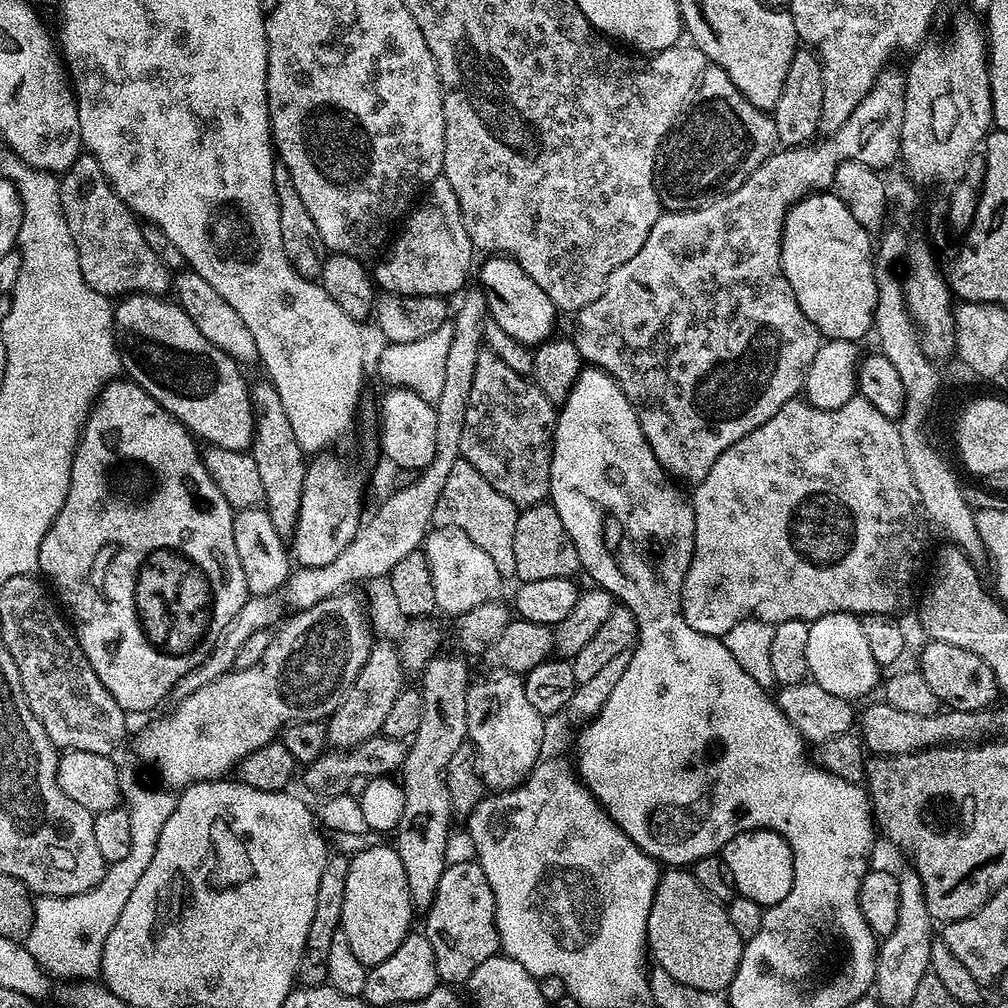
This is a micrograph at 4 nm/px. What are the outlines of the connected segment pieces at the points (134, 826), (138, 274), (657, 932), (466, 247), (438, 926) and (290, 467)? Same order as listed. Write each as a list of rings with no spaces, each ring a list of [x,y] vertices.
[[[125,779],[122,784],[122,796],[127,801],[130,814],[130,854],[122,862],[107,865],[102,882],[96,888],[73,896],[40,896],[32,905],[32,929],[26,937],[26,947],[38,963],[44,967],[49,977],[68,976],[72,982],[88,982],[100,976],[100,963],[110,930],[130,898],[130,890],[138,886],[138,878],[150,866],[154,850],[158,850],[158,834],[162,826],[174,814],[176,796],[163,787],[147,788],[136,780]]]
[[[82,154],[75,160],[70,167],[60,176],[60,193],[62,194],[62,214],[66,214],[66,226],[70,226],[70,234],[74,238],[74,246],[78,250],[78,266],[82,266],[82,278],[86,278],[86,282],[98,294],[109,298],[119,298],[121,296],[131,296],[134,292],[146,292],[150,296],[164,296],[165,293],[173,287],[174,276],[168,271],[166,266],[162,266],[162,262],[158,262],[158,257],[154,255],[154,250],[150,250],[150,246],[146,246],[146,238],[142,238],[142,224],[135,212],[130,211],[126,206],[126,202],[122,202],[122,198],[118,198],[118,194],[110,186],[110,182],[106,178],[106,174],[102,174],[102,166],[98,166],[98,162],[87,154]]]
[[[680,866],[661,871],[648,919],[648,951],[651,959],[656,959],[655,967],[686,986],[694,986],[694,990],[723,993],[738,970],[744,946],[745,941],[738,938],[730,922],[727,907],[706,894],[691,871]]]
[[[440,175],[433,184],[428,185],[426,195],[428,197],[421,204],[419,201],[407,213],[400,237],[391,241],[392,252],[386,253],[377,262],[376,272],[374,268],[375,283],[379,287],[381,284],[385,293],[403,297],[452,298],[452,295],[455,297],[469,283],[468,271],[472,268],[474,249],[462,222],[458,194],[454,194],[454,186],[450,186],[444,175]]]
[[[476,860],[448,864],[438,882],[434,902],[426,910],[422,925],[424,937],[434,946],[437,977],[445,985],[467,985],[470,974],[500,952],[500,935],[496,929],[494,890]]]
[[[261,378],[257,384],[251,385],[252,413],[256,415],[256,429],[252,435],[251,453],[254,466],[258,466],[258,475],[264,491],[263,507],[270,514],[270,522],[274,522],[274,530],[282,537],[291,537],[298,522],[298,506],[302,506],[302,482],[306,478],[306,454],[302,446],[298,446],[298,438],[294,438],[294,429],[290,426],[290,418],[286,418],[286,409],[282,406],[282,398],[278,398],[278,390],[271,380]]]

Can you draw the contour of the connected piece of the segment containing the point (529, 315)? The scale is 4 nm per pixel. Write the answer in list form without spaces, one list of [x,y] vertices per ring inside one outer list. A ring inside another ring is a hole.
[[[492,254],[480,268],[480,282],[485,298],[488,299],[488,315],[491,323],[502,326],[510,338],[518,338],[518,342],[535,346],[544,343],[553,335],[556,328],[558,309],[546,293],[538,287],[538,282],[518,266],[512,257],[503,254]]]

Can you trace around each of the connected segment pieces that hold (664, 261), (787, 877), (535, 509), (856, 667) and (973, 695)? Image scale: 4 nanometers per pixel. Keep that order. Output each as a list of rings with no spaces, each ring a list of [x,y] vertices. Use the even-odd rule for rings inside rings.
[[[886,66],[881,70],[874,86],[870,86],[866,98],[862,98],[862,102],[858,102],[858,106],[854,106],[854,114],[850,114],[850,118],[846,118],[846,122],[842,122],[842,126],[837,132],[820,138],[824,140],[817,139],[809,144],[800,144],[797,148],[781,147],[773,152],[770,158],[766,158],[766,162],[762,162],[762,166],[758,166],[758,170],[754,170],[754,174],[750,174],[750,178],[746,178],[746,182],[742,182],[742,186],[738,186],[738,190],[727,192],[725,196],[718,196],[715,200],[707,201],[689,212],[665,211],[658,218],[658,222],[654,222],[646,242],[642,242],[642,250],[638,250],[638,254],[634,254],[634,258],[630,258],[630,262],[622,262],[622,266],[618,266],[614,270],[614,274],[610,274],[610,278],[604,284],[602,294],[598,298],[594,298],[594,302],[590,302],[590,306],[575,313],[576,333],[574,333],[574,339],[581,361],[585,365],[600,368],[610,378],[614,378],[614,382],[618,382],[622,394],[626,394],[628,401],[636,407],[642,434],[646,438],[650,450],[654,450],[654,458],[658,458],[658,462],[664,467],[669,477],[675,478],[677,481],[699,482],[704,480],[710,466],[714,466],[714,462],[718,462],[718,458],[726,449],[734,446],[734,442],[746,438],[746,434],[758,430],[758,426],[770,422],[770,418],[774,418],[774,414],[778,414],[778,410],[782,410],[782,406],[786,402],[795,400],[801,395],[804,387],[804,373],[808,371],[810,362],[814,362],[814,354],[818,354],[822,337],[814,326],[814,322],[810,322],[810,318],[806,318],[806,314],[802,314],[802,306],[798,306],[798,298],[794,294],[794,290],[790,290],[790,282],[786,282],[784,277],[782,246],[780,245],[784,220],[788,217],[788,211],[799,200],[805,200],[814,192],[829,191],[835,185],[838,166],[842,162],[853,160],[862,162],[862,166],[867,168],[885,170],[884,168],[888,168],[892,163],[900,160],[902,117],[906,114],[906,82],[904,81],[905,73],[901,69],[899,72],[898,69],[892,67]]]
[[[764,828],[743,832],[726,842],[722,855],[726,866],[730,866],[730,874],[734,874],[737,893],[750,898],[750,902],[758,902],[766,909],[790,894],[794,882],[794,858],[790,846],[778,833],[767,832]]]
[[[550,502],[535,504],[520,512],[518,526],[514,526],[514,570],[515,579],[520,582],[572,578],[576,576],[575,572],[581,571],[574,538],[570,538],[566,526],[562,526],[562,518],[558,518],[558,510],[554,510]]]
[[[831,612],[822,618],[811,621],[808,625],[810,638],[806,642],[806,662],[811,679],[822,690],[830,690],[843,700],[859,702],[863,696],[877,691],[881,683],[881,665],[874,662],[870,646],[862,634],[860,616],[850,612]],[[877,683],[877,684],[876,684]]]
[[[928,640],[920,652],[920,676],[926,680],[926,686],[938,694],[941,705],[953,712],[983,712],[997,703],[998,689],[994,670],[978,654],[970,654],[970,650],[962,650],[962,646],[954,646],[950,642]]]

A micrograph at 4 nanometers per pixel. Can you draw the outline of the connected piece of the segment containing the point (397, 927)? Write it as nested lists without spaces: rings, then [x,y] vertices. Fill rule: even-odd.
[[[378,842],[373,848],[362,850],[349,859],[340,928],[346,934],[350,951],[358,957],[358,962],[362,962],[367,969],[386,962],[386,958],[402,946],[413,927],[412,915],[414,909],[406,882],[406,870],[402,870],[402,858],[398,858],[391,843]]]

